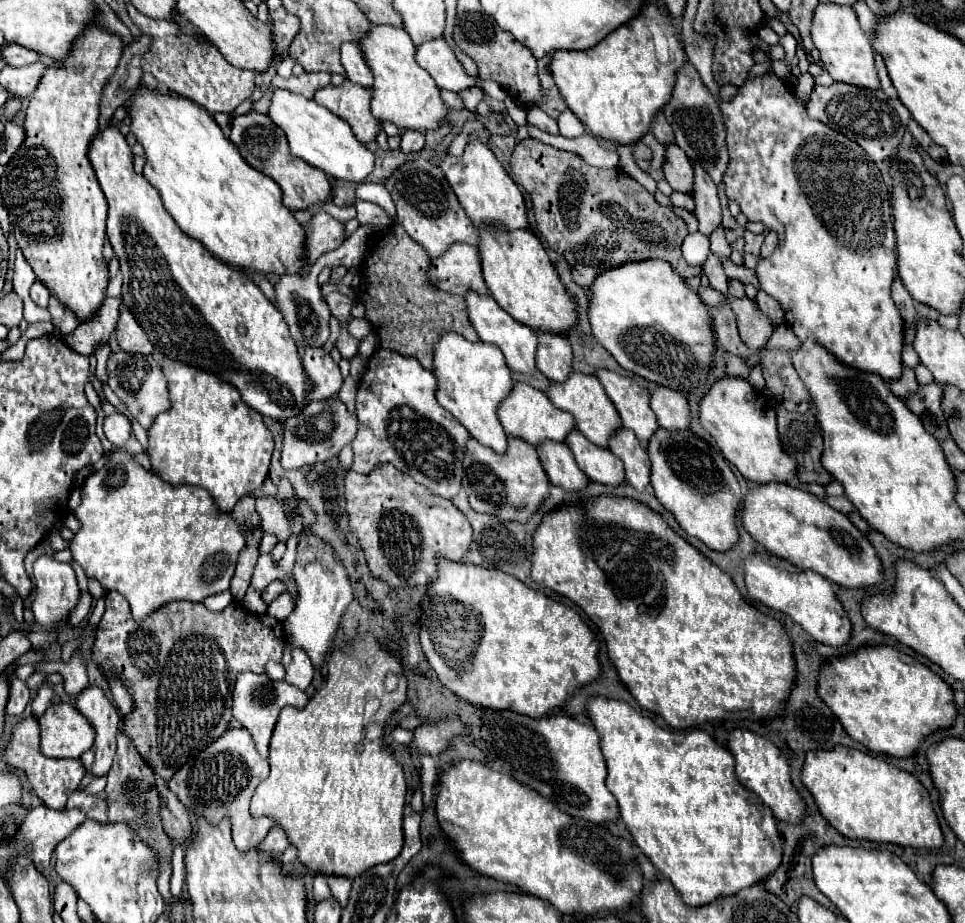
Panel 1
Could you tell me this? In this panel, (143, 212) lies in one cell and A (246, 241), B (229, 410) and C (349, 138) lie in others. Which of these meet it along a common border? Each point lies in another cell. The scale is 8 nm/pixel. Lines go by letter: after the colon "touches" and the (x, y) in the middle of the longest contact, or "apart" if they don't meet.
A: touches (186, 232)
B: touches (219, 378)
C: apart

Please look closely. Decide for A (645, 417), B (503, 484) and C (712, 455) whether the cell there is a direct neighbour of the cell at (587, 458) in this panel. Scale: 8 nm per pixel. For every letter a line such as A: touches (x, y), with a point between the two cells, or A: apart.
A: apart
B: apart
C: apart

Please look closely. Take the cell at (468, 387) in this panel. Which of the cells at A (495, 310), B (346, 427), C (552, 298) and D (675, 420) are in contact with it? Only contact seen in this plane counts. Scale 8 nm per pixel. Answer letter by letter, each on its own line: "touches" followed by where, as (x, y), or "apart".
A: touches (501, 352)
B: apart
C: apart
D: apart

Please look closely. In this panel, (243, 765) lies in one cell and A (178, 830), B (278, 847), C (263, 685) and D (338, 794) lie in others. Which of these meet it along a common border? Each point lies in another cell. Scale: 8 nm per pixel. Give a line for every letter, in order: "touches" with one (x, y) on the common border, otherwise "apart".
A: touches (179, 800)
B: touches (267, 834)
C: touches (254, 742)
D: touches (254, 792)

